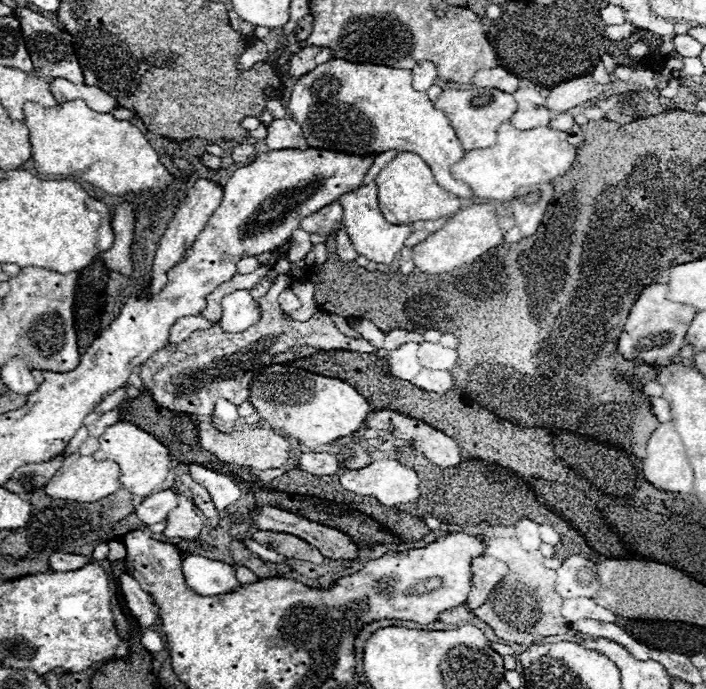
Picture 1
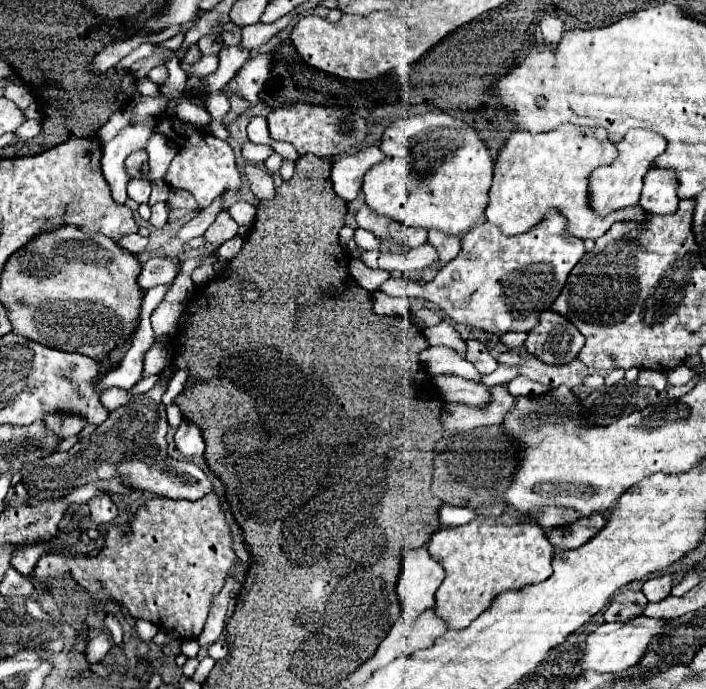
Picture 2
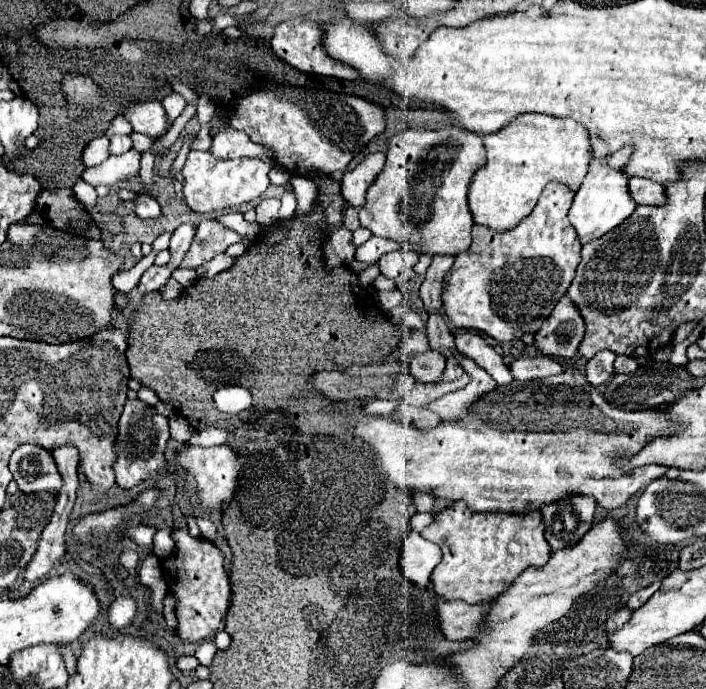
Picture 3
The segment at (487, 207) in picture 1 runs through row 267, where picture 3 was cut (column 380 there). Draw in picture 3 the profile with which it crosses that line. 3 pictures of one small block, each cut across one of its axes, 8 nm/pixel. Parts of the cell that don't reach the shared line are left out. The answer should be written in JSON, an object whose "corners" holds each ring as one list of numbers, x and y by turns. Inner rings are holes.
{"corners":[[566,368,556,376,526,382,512,380,508,386,494,388,478,398,466,410,466,418,458,422,442,420,436,428,424,430,404,426,402,422,384,416,370,416,350,426,350,432,372,446,384,472,400,490,428,492,434,498,446,498,450,502,462,500,472,512,524,512,528,504,540,508,566,494,594,496,598,506,612,510,626,504,634,492,644,490,654,478,666,472,664,466,646,466,632,472,622,472,612,466,612,458,636,454,650,438,654,438,654,434,664,434,664,426,658,426,658,422,662,422,662,418,652,414,652,410,628,412,610,406,604,394,592,386,582,372]]}

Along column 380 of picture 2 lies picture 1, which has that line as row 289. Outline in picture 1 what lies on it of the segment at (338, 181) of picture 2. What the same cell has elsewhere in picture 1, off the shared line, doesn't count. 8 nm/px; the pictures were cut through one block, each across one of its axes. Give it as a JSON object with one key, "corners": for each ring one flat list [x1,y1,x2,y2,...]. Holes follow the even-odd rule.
{"corners":[[200,178,196,180,196,184,192,186,192,190,186,194,186,198,180,202,172,222,168,224,164,236,160,238,160,244,158,244,158,250,156,250,156,256,154,256,154,264,152,264,152,282,150,282,150,290,152,294,158,292,164,284,166,284,166,272,178,264,178,260,184,256,184,252,194,244,194,240,198,238,198,234,204,230,204,226,208,224,210,216,216,212,216,208,220,206,222,202,222,186,212,182,212,180,206,180,206,178]]}

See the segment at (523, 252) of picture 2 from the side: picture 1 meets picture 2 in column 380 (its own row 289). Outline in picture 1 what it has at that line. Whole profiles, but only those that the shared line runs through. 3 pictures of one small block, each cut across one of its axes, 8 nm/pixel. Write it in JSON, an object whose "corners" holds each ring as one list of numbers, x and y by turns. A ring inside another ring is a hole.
{"corners":[[290,286,286,288,286,292,282,292,282,296,280,296,278,300,280,300,280,308,282,308,284,312,292,312,292,310,298,310,298,308,300,308,300,300,298,300,298,296,290,290]]}

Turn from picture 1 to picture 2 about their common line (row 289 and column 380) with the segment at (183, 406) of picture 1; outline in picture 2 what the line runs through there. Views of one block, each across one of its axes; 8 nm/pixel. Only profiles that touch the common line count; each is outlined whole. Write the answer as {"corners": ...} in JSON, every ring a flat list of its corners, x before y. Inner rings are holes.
{"corners":[[352,260,350,262,350,274,368,292,376,292,378,286,388,280,388,272,386,270,372,270,362,260]]}

